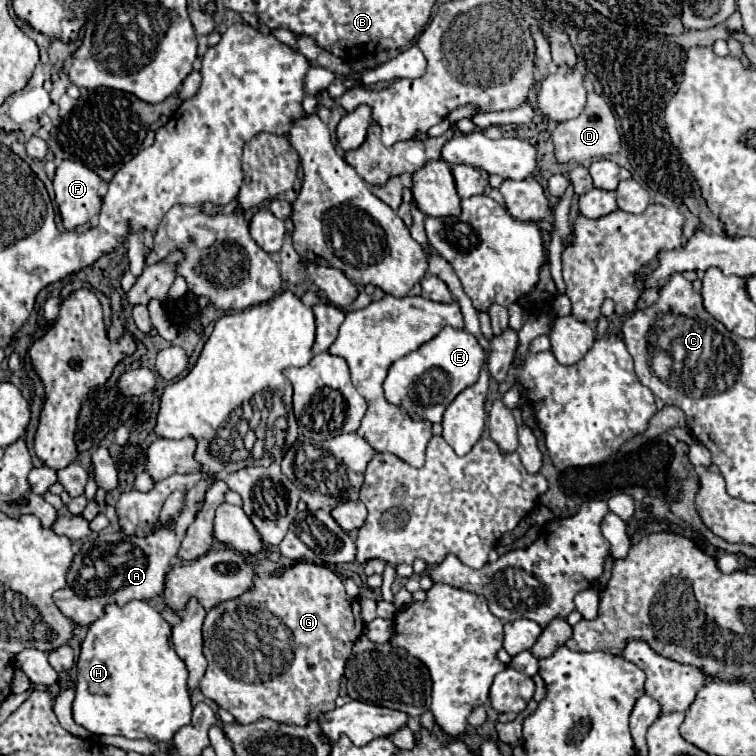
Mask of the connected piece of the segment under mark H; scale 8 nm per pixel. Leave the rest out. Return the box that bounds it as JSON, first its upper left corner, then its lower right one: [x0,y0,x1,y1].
[74,600,192,744]

